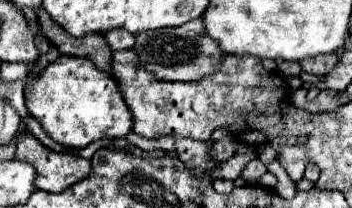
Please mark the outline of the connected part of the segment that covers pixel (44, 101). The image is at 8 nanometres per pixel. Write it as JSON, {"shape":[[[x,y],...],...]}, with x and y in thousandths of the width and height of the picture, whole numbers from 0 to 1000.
{"shape":[[[168,269],[151,308],[134,308],[71,423],[71,510],[145,673],[219,721],[281,663],[344,663],[378,625],[378,548],[332,394],[321,365],[276,337],[253,279]]]}

